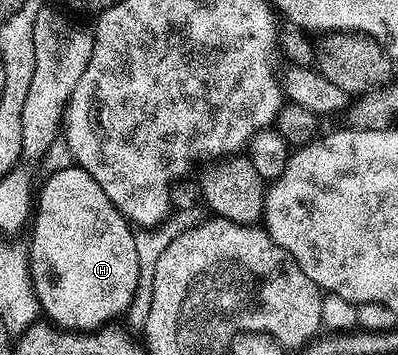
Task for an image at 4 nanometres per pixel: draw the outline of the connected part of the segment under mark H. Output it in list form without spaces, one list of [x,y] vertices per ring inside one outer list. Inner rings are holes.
[[[69,166],[70,168],[58,168],[46,181],[42,184],[42,189],[36,192],[36,211],[32,216],[32,227],[34,233],[30,236],[30,248],[28,247],[28,259],[30,262],[30,280],[34,283],[34,293],[38,299],[38,307],[43,313],[46,312],[51,321],[57,324],[57,327],[67,330],[97,330],[114,316],[121,317],[125,313],[129,304],[133,300],[134,291],[138,284],[138,275],[140,274],[140,264],[137,254],[136,232],[132,224],[125,216],[122,215],[116,205],[108,198],[108,194],[104,194],[104,190],[100,190],[100,182],[96,182],[96,178],[92,178],[92,174],[88,174],[88,170],[77,166]]]

